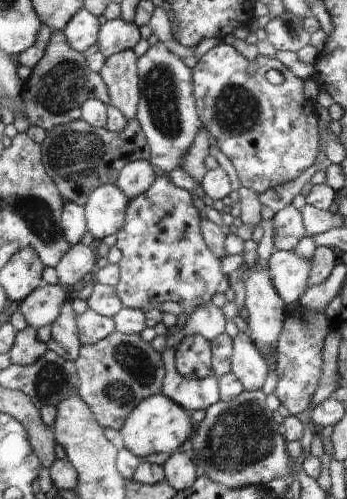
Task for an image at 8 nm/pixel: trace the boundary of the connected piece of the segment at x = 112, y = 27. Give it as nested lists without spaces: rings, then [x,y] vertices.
[[[121,18],[105,22],[99,33],[98,52],[107,59],[123,50],[132,50],[142,39],[139,29],[134,23]]]

